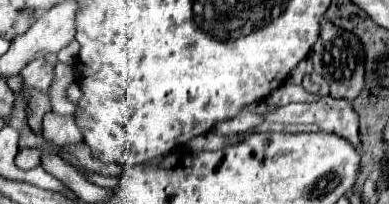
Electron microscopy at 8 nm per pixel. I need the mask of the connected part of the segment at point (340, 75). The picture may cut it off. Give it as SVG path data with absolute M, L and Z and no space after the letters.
M321 22L321 32L319 40L311 50L311 60L315 66L315 72L327 78L329 82L329 96L333 98L345 98L345 100L355 100L365 84L363 72L365 72L365 54L363 46L357 36L353 36L347 30L341 30L333 26L331 22Z

